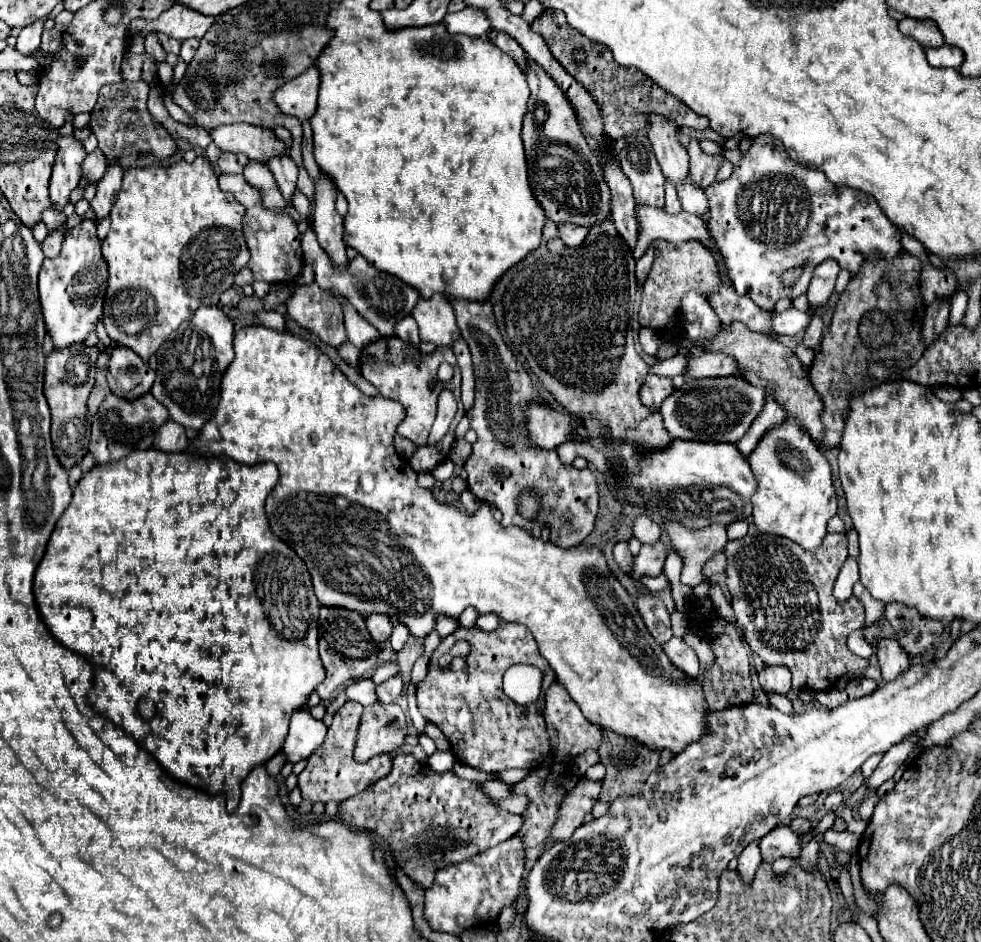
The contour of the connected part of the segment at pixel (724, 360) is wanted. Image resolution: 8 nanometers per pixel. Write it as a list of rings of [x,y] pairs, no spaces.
[[[719,354],[689,356],[687,364],[689,378],[719,378],[719,376],[733,376],[735,372],[737,366],[733,364],[731,356],[719,356]]]

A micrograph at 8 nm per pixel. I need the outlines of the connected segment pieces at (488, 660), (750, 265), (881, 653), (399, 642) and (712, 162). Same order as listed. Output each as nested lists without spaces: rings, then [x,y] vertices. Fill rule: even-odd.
[[[499,624],[493,632],[481,632],[479,628],[463,628],[463,626],[459,626],[453,634],[449,634],[447,638],[441,640],[439,648],[431,656],[427,678],[417,686],[419,712],[423,714],[423,718],[427,722],[439,726],[439,730],[451,742],[453,756],[459,762],[463,762],[463,764],[467,764],[471,768],[479,768],[483,772],[501,772],[501,770],[507,770],[507,768],[533,770],[549,754],[549,738],[547,738],[547,732],[545,732],[545,722],[527,722],[525,706],[515,704],[503,692],[503,686],[501,686],[503,674],[513,664],[537,666],[543,672],[543,688],[541,688],[543,694],[547,692],[547,688],[555,680],[555,674],[551,672],[551,666],[547,664],[547,660],[543,660],[543,656],[539,656],[537,642],[535,642],[535,638],[531,636],[531,632],[527,628],[523,628],[519,624]],[[457,640],[467,640],[471,644],[471,654],[467,658],[455,658],[447,668],[439,668],[437,666],[437,654],[441,656],[441,654],[449,652],[449,648]]]
[[[763,134],[751,138],[751,148],[733,168],[733,174],[723,182],[713,182],[705,192],[711,210],[709,230],[723,252],[727,274],[735,290],[743,296],[749,296],[759,308],[767,312],[773,312],[775,302],[781,298],[793,300],[805,294],[815,266],[827,256],[835,258],[843,270],[849,270],[851,276],[855,276],[865,258],[885,256],[887,260],[893,260],[903,250],[899,244],[899,230],[887,220],[881,208],[877,208],[873,196],[867,196],[855,188],[835,188],[835,184],[829,184],[829,180],[823,176],[823,172],[793,162],[787,156],[781,140],[775,136]],[[789,268],[803,270],[799,282],[791,288],[779,282],[781,272]]]
[[[893,636],[879,638],[877,658],[879,658],[885,682],[893,680],[895,676],[899,676],[899,672],[905,672],[909,668],[909,658],[905,656],[903,650],[899,650],[899,644]]]
[[[399,624],[397,628],[393,628],[393,634],[391,634],[391,646],[393,646],[393,650],[399,652],[403,648],[403,644],[407,642],[407,638],[409,638],[409,632],[407,632],[407,628],[403,624]]]
[[[691,140],[689,142],[689,176],[687,180],[691,180],[693,184],[699,184],[701,188],[707,188],[713,180],[715,180],[715,174],[719,170],[719,162],[723,160],[723,156],[707,156],[701,152],[699,148],[699,140]]]

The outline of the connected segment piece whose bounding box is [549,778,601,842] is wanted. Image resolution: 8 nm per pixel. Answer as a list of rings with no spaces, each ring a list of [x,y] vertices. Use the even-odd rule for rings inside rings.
[[[587,778],[579,780],[579,784],[569,794],[565,794],[563,802],[559,804],[559,814],[549,832],[549,840],[561,842],[571,838],[575,828],[583,824],[583,816],[591,812],[593,804],[597,802],[599,790],[601,790],[601,782],[593,782]]]

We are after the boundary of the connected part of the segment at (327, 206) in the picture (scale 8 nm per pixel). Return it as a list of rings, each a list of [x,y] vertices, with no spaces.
[[[321,174],[321,180],[315,184],[315,218],[313,230],[317,234],[319,246],[329,256],[335,268],[347,268],[349,258],[345,256],[343,244],[343,218],[335,210],[337,188],[331,180]]]

